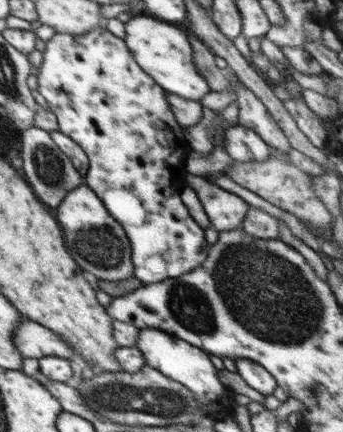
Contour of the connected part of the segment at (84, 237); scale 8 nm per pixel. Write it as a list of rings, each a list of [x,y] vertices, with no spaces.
[[[85,183],[69,191],[63,198],[63,203],[57,207],[57,221],[63,229],[67,251],[73,255],[75,261],[79,259],[79,267],[83,267],[83,271],[105,281],[121,281],[134,277],[132,245],[126,231],[108,212],[102,199]]]

